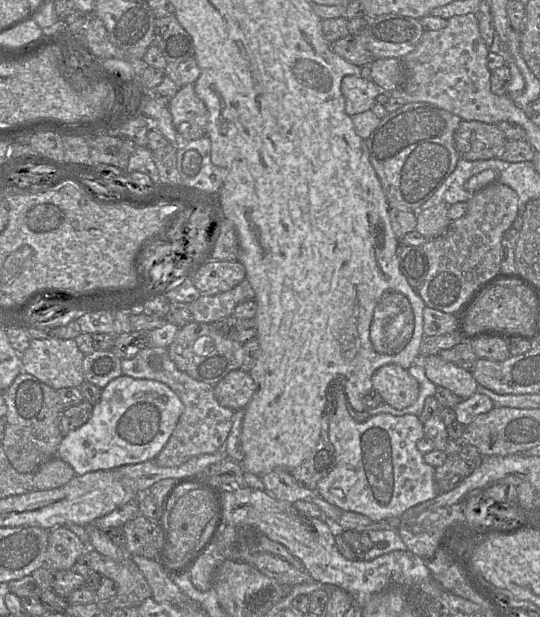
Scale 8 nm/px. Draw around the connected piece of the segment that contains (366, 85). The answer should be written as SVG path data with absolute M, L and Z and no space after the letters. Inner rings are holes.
M347 75L341 81L341 92L345 98L346 113L353 116L370 110L380 89L372 80Z

